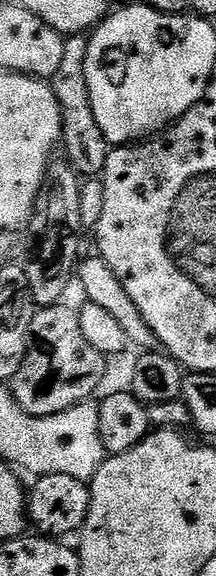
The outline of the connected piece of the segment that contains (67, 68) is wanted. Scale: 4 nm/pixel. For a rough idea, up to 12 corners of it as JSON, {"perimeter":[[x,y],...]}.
{"perimeter":[[88,37],[65,40],[50,78],[62,115],[63,156],[84,179],[110,146],[86,83]]}

